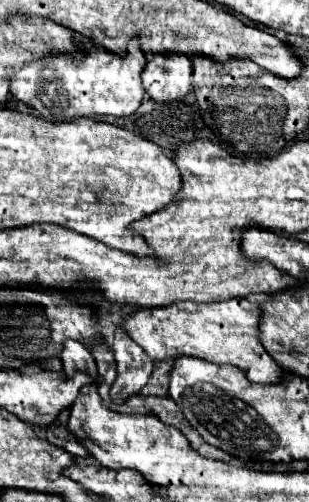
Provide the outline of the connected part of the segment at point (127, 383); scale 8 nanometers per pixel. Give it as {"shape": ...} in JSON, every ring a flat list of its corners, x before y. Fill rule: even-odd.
{"shape":[[122,329,114,335,112,351,118,365,118,379,114,381,110,395,114,401,122,403,128,395,138,393,148,383,154,361]]}

